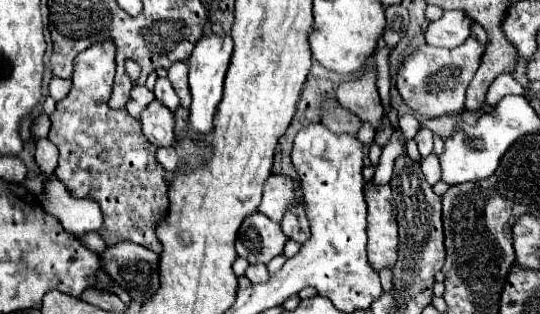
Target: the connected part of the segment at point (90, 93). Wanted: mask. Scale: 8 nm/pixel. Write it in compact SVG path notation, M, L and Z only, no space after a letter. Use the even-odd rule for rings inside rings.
M111 40L103 44L95 44L81 52L75 58L73 70L73 86L71 92L57 102L55 112L51 114L51 130L49 140L59 148L59 164L55 168L55 178L59 178L71 196L75 198L89 198L101 206L103 226L99 234L103 236L105 244L113 246L115 242L129 240L141 244L153 252L161 252L161 244L155 238L155 224L161 216L167 214L169 198L167 198L167 182L163 178L165 170L155 160L157 146L153 146L141 132L141 122L127 114L127 110L111 110L107 100L111 96L115 74L115 44Z

